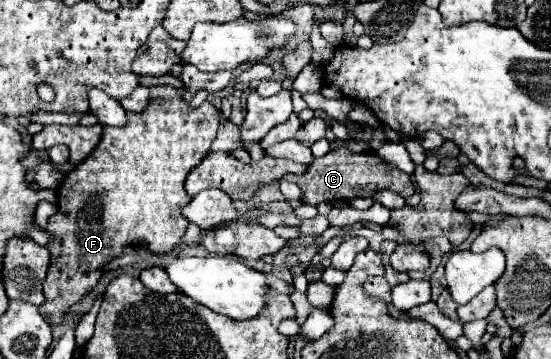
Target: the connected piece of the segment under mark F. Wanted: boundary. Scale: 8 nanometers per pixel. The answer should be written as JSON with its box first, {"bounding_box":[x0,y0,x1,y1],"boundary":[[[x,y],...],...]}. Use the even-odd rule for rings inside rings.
{"bounding_box":[38,86,218,324],"boundary":[[[154,86],[152,92],[156,96],[172,98],[162,104],[148,104],[148,108],[140,114],[128,112],[128,124],[124,128],[104,126],[104,134],[96,150],[80,162],[58,188],[58,212],[48,218],[46,230],[62,240],[62,250],[50,264],[44,280],[46,300],[38,306],[40,314],[50,324],[64,322],[70,308],[98,284],[104,266],[122,256],[126,246],[146,244],[152,254],[168,254],[174,246],[178,246],[182,234],[186,232],[188,222],[182,218],[182,206],[190,202],[190,196],[184,190],[184,180],[210,152],[218,130],[218,110],[208,100],[198,108],[190,108],[188,102],[178,96],[178,90],[170,86]]]}

